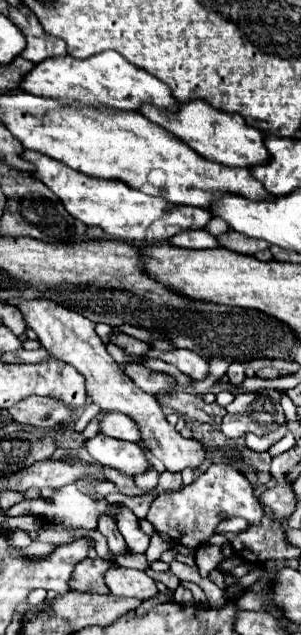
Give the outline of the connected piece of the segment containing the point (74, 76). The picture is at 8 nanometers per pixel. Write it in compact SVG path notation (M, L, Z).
M99 52L85 60L77 60L71 56L49 58L37 64L31 74L23 78L23 90L35 96L63 100L69 104L83 104L93 108L105 106L121 112L139 112L143 104L153 104L169 112L179 110L179 102L173 98L173 92L167 84L133 66L119 52Z

